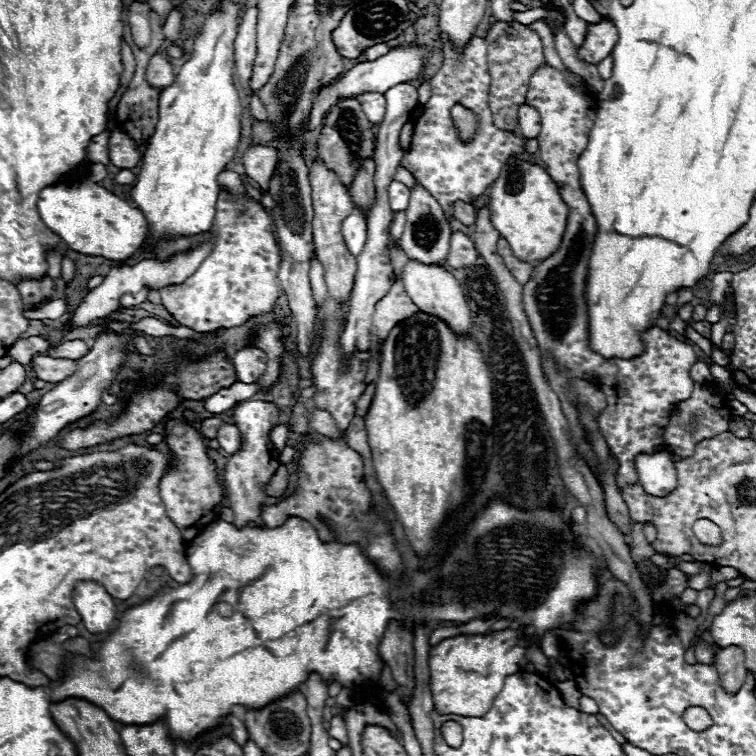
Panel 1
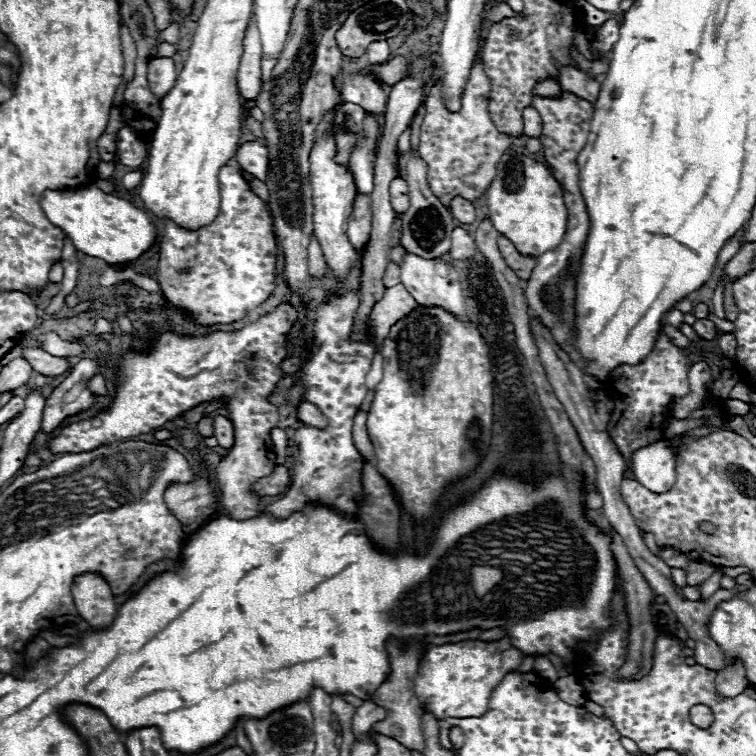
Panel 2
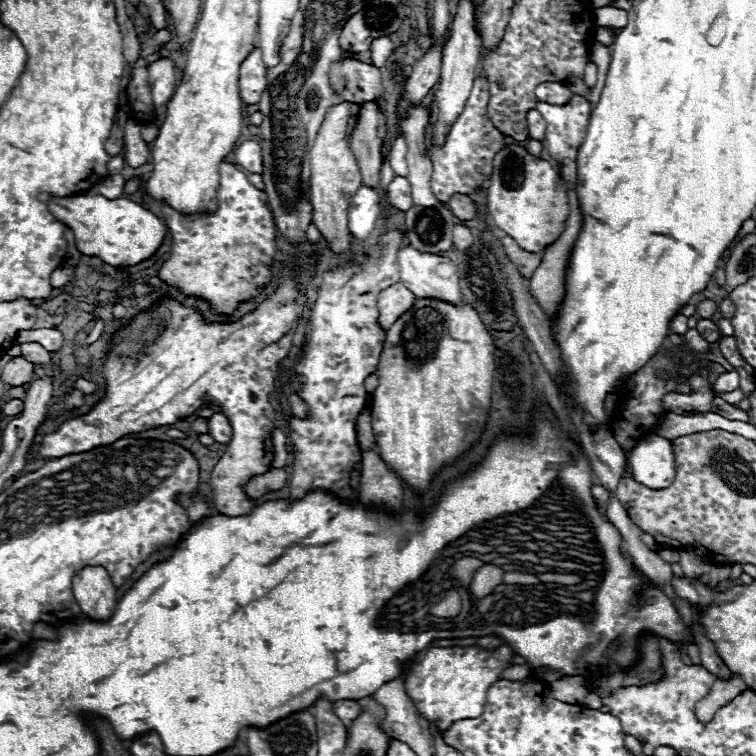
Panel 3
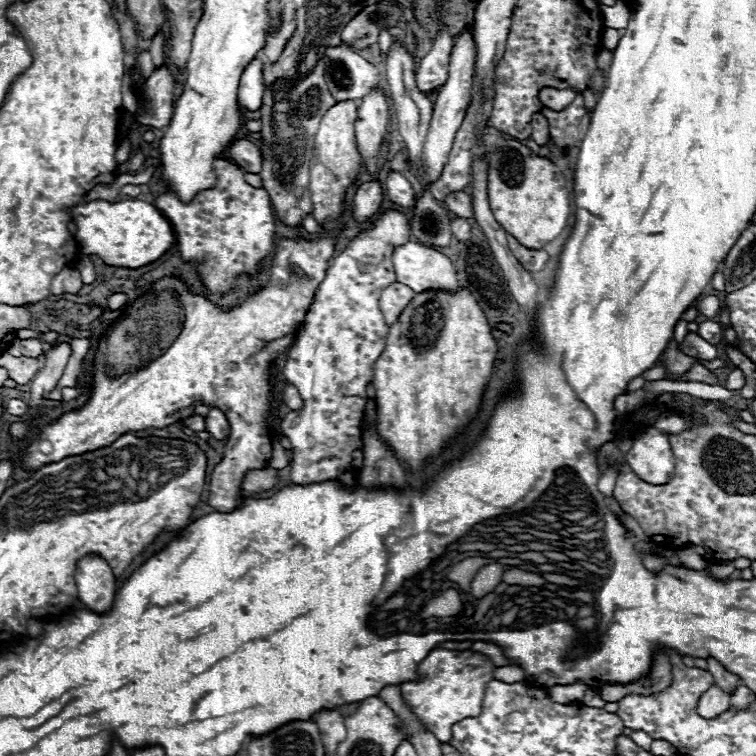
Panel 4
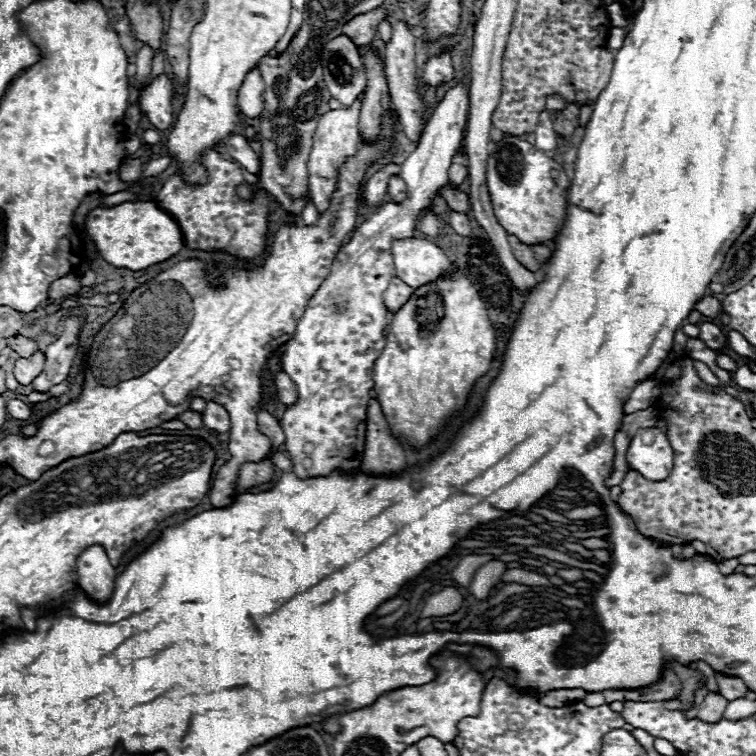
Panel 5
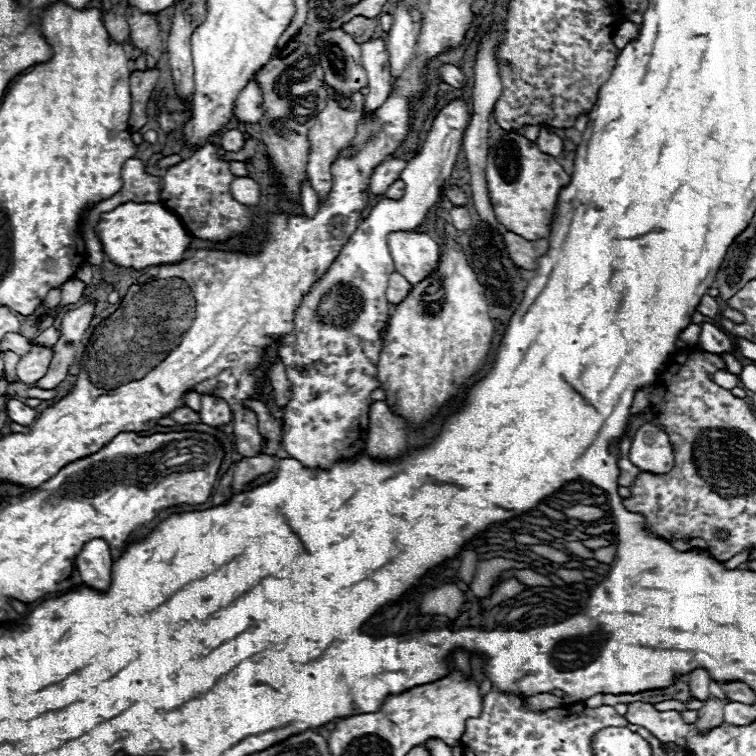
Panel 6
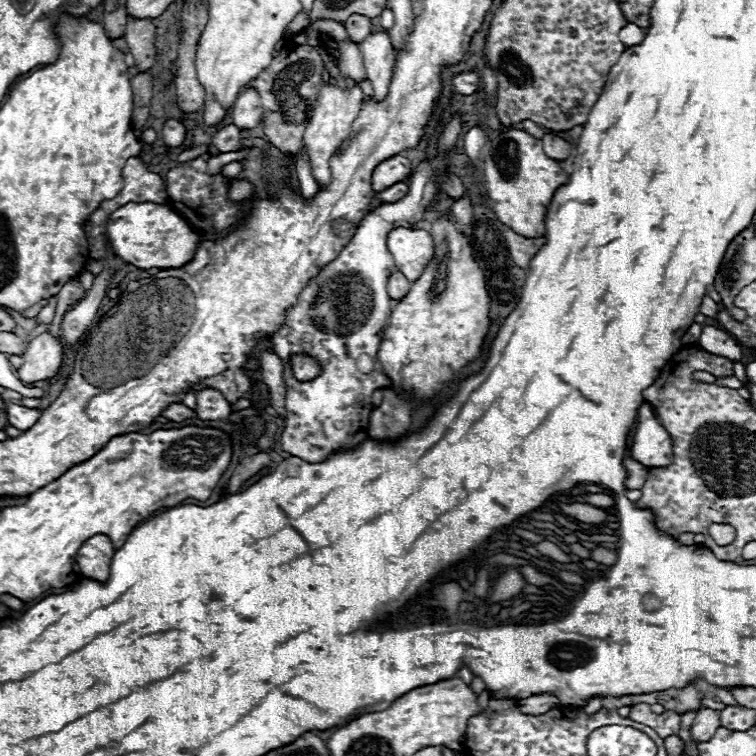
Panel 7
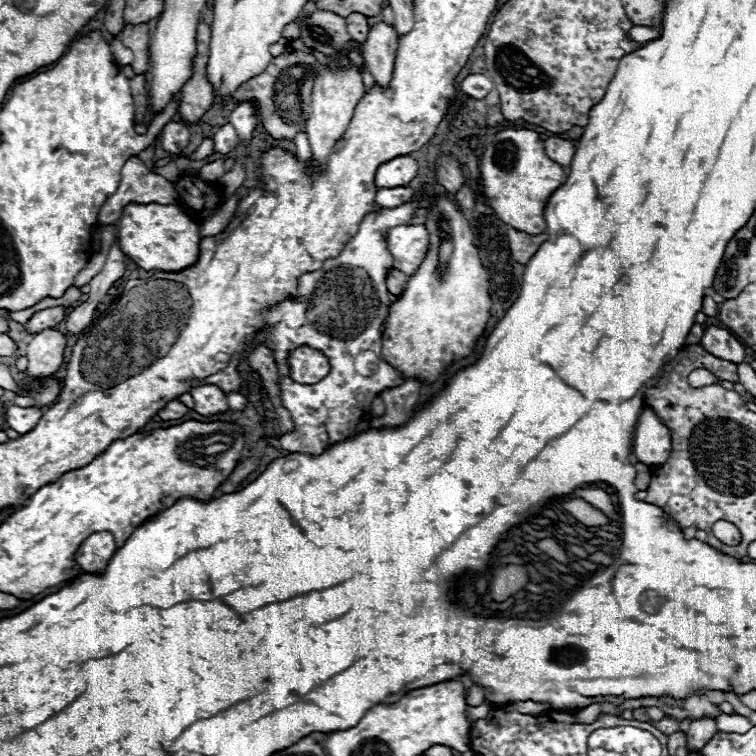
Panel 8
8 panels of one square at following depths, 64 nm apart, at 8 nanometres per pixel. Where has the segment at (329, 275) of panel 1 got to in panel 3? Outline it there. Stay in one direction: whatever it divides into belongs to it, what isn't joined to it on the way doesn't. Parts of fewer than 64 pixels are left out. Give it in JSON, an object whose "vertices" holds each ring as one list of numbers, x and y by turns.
{"vertices":[[342,102,338,106,332,106,332,110,328,110,324,122,320,124,314,146,310,150,310,202,314,206,312,222,316,224,320,234,328,240,330,250,336,252,336,254,344,254,344,252,350,250,350,242,348,242,348,210,350,208,348,206,350,206,350,200,352,200,354,192,362,186,360,168,358,168,356,156,350,148,350,140,346,136,346,126,348,126,348,120,350,120,350,106,352,106,352,102]]}

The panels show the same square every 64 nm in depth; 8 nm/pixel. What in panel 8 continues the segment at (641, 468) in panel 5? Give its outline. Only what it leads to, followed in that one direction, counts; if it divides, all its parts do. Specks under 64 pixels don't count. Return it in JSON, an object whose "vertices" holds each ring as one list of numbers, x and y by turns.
{"vertices":[[644,408,638,416,634,430,634,456,646,466,660,466,668,460,670,448,670,430,660,422,660,418,650,408]]}

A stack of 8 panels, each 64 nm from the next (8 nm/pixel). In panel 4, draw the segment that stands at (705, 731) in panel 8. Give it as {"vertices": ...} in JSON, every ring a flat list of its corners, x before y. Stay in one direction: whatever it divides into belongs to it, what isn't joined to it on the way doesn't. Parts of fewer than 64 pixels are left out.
{"vertices":[[712,686,710,690,706,690,702,694,702,698,698,700,698,706,696,706,696,712,702,716,702,718,716,718,718,714,722,714,724,710,728,710,730,706,730,696,724,694,718,686]]}

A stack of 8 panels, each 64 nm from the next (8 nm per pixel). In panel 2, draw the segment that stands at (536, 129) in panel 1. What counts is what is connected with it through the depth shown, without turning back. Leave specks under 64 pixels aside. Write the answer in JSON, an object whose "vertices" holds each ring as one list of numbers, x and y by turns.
{"vertices":[[530,106,530,108,524,110,522,118,524,118,524,134,528,138,538,138,542,134,542,118,540,118,540,114]]}

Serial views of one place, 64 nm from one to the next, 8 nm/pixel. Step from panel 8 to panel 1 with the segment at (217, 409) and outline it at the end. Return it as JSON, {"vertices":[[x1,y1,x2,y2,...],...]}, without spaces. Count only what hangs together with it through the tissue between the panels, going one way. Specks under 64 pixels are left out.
{"vertices":[[224,422,218,428,218,442,220,442,222,450,226,450,228,454,234,454,242,446,242,436,240,436,240,432,238,432,238,428,234,424]]}

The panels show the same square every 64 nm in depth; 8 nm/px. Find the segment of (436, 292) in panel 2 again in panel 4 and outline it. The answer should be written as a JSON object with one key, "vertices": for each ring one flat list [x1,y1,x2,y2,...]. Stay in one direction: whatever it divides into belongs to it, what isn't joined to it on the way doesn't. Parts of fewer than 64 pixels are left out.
{"vertices":[[410,240,404,246,396,246,392,262,398,280,414,292,438,288,456,290,458,286,456,268,450,258,420,242]]}

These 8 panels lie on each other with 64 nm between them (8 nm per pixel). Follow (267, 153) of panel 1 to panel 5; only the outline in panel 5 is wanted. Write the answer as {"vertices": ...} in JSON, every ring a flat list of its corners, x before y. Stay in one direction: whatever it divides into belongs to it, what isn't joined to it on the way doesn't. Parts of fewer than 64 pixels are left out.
{"vertices":[[230,134,230,136,226,138,226,142,224,142,224,148,226,148,226,152,228,152,242,168,246,168,248,172,256,174,256,172,260,170,258,154,250,148,250,144,248,144,248,140,246,140,244,136,240,136,240,134]]}

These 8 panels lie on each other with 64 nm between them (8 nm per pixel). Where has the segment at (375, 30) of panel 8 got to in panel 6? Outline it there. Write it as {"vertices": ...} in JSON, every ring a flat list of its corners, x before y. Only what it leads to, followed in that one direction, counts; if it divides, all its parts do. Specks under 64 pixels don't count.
{"vertices":[[370,38,360,46,362,46,362,66,368,74,368,88,370,88,364,110,372,114,376,108,380,108,386,102,392,88,388,48,384,38]]}

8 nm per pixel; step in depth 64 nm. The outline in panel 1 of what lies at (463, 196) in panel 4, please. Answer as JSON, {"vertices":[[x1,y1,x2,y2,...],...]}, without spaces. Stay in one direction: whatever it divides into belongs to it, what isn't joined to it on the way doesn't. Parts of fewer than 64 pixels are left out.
{"vertices":[[454,202,454,218,466,226,472,226,476,222,476,210,468,202]]}

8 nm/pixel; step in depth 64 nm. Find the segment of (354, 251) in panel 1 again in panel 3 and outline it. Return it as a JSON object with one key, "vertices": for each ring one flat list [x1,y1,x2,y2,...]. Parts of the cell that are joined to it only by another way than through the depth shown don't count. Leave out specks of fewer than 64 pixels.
{"vertices":[[360,186,356,194,352,196,352,206,350,206,350,232,360,240,368,240,370,234,378,232,376,218,380,214,380,194,376,188,370,186]]}

